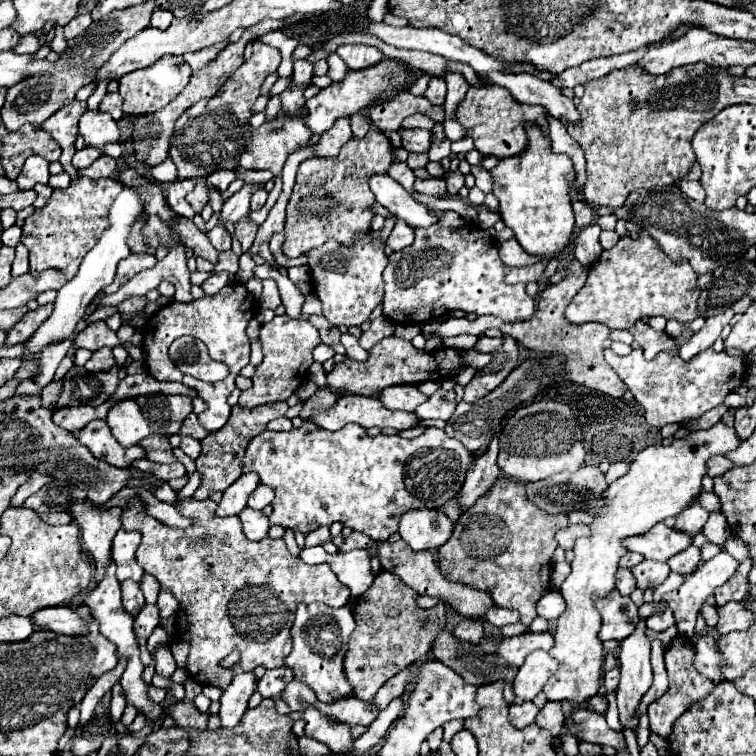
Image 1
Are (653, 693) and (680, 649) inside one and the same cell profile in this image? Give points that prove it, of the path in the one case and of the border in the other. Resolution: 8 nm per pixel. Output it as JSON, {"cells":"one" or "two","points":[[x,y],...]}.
{"cells":"two","points":[[647,711],[648,707],[654,701],[660,700],[660,697],[663,697],[669,689],[669,679],[664,661],[665,647]]}

